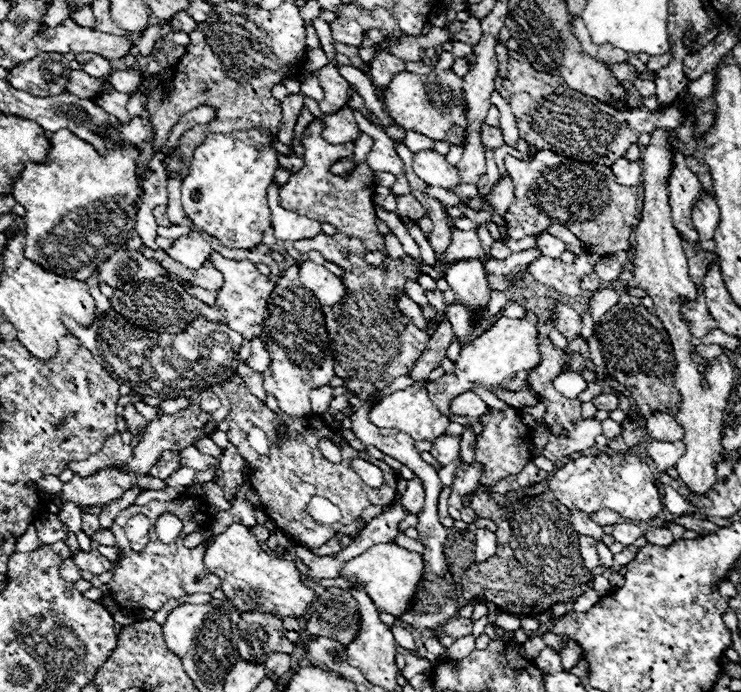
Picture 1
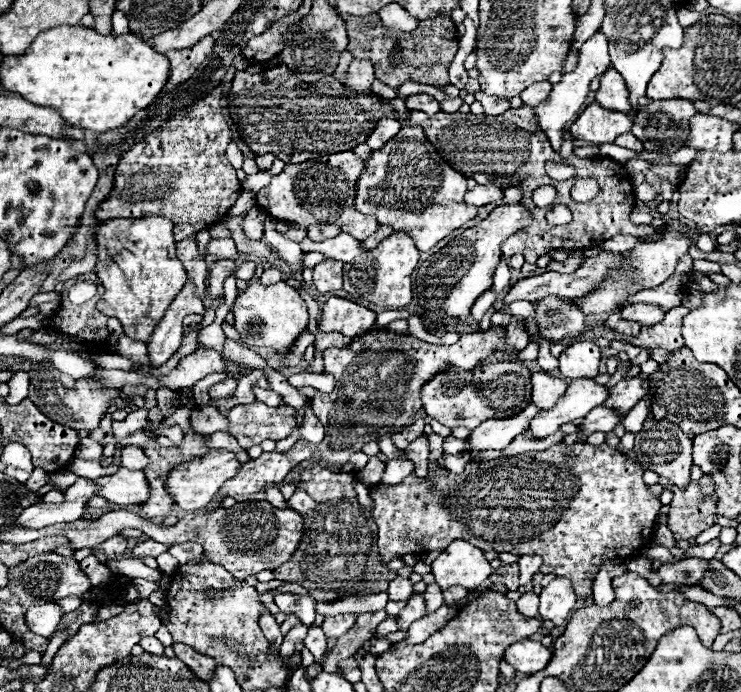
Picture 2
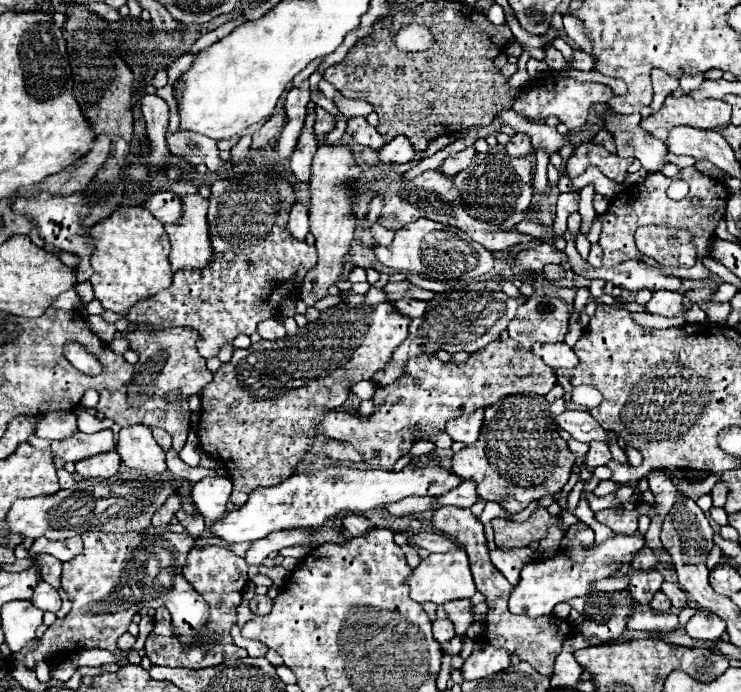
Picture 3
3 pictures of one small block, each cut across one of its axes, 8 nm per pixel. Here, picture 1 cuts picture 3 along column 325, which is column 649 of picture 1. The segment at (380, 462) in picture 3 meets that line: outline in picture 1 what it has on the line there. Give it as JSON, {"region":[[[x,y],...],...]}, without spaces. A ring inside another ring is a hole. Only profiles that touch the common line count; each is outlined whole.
{"region":[[[654,412],[650,418],[646,418],[646,434],[654,440],[676,442],[682,440],[684,428],[678,424],[678,420],[672,414]]]}

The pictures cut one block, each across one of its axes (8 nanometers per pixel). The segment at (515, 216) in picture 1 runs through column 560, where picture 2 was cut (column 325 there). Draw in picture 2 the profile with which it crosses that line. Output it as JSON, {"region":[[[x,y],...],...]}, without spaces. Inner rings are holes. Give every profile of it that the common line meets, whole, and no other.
{"region":[[[352,152],[328,154],[302,164],[286,164],[284,170],[258,192],[258,206],[278,220],[292,220],[304,228],[314,224],[334,224],[342,232],[352,234],[356,240],[366,240],[378,230],[378,220],[354,210],[356,182],[360,172],[364,172],[364,166],[366,162]]]}

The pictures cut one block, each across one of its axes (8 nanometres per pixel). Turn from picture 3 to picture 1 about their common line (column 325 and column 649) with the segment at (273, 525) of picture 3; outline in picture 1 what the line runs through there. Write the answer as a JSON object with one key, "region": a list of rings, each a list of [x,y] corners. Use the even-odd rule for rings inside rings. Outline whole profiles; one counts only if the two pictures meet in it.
{"region":[[[600,454],[600,456],[580,456],[570,460],[560,470],[556,470],[550,480],[550,490],[566,508],[580,508],[582,512],[594,514],[596,510],[610,508],[622,518],[652,522],[662,514],[660,492],[656,488],[654,472],[632,454]]]}

